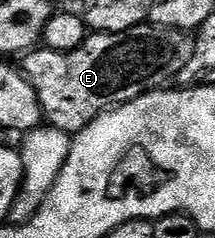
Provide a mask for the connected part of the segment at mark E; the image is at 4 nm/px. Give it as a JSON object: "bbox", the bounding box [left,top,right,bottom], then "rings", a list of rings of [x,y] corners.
{"bbox":[20,25,194,133],"rings":[[[143,25],[140,27],[134,27],[133,30],[127,31],[124,34],[104,34],[97,32],[87,36],[84,45],[76,51],[69,51],[68,53],[60,53],[59,51],[53,51],[50,48],[42,47],[29,52],[20,63],[21,70],[24,72],[27,79],[36,89],[38,94],[38,100],[42,106],[42,113],[45,122],[49,126],[55,127],[57,131],[64,131],[67,133],[77,133],[85,129],[89,123],[98,115],[101,115],[104,111],[113,111],[116,107],[123,107],[126,103],[130,103],[134,99],[139,99],[142,95],[147,95],[149,91],[163,90],[167,88],[176,78],[180,76],[180,73],[184,69],[186,63],[191,61],[194,51],[194,39],[185,32],[172,31],[167,28],[159,28],[152,25]]]}

